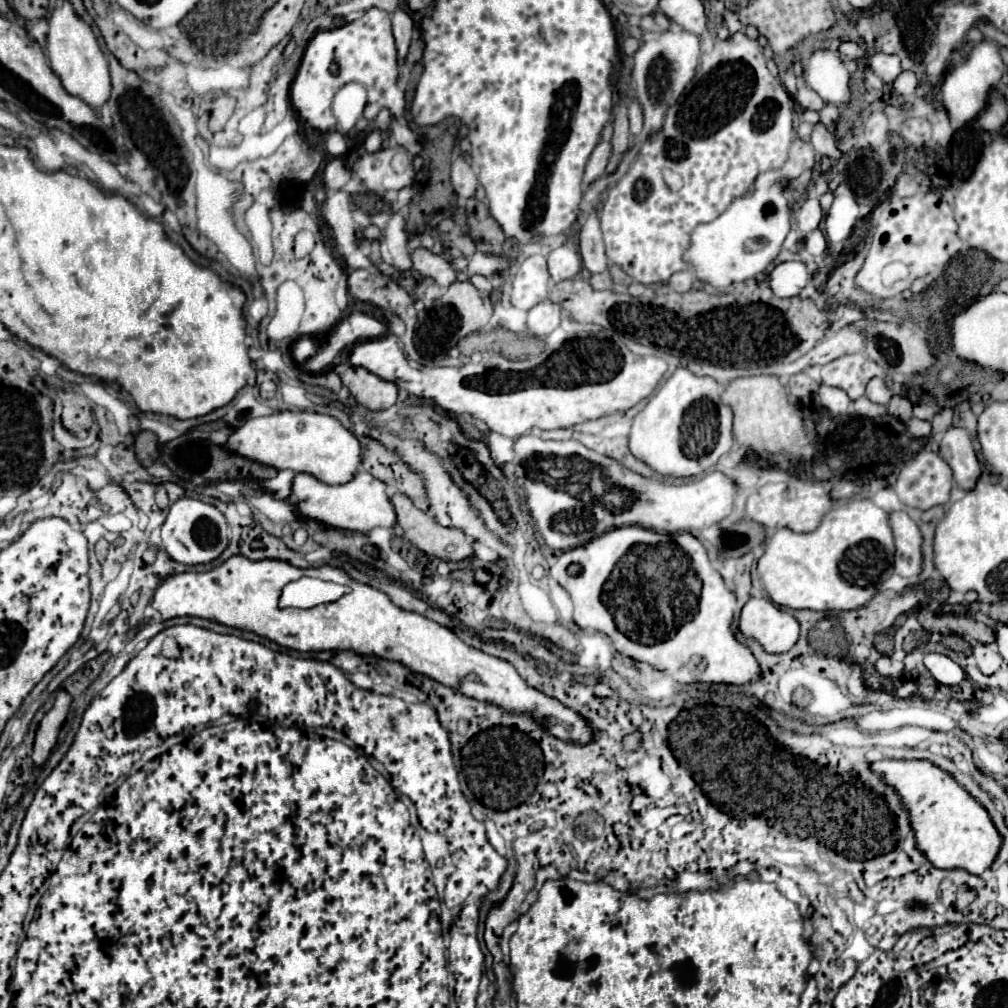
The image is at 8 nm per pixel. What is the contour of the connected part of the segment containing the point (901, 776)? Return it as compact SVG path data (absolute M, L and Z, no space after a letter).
M878 761L872 763L872 769L892 785L900 797L904 797L904 805L908 805L908 811L912 813L912 827L916 829L916 843L920 845L920 851L932 861L932 865L940 869L966 869L972 875L982 875L986 869L992 867L994 859L998 857L998 851L1002 847L1002 835L998 833L994 821L990 819L988 811L944 769L930 761Z

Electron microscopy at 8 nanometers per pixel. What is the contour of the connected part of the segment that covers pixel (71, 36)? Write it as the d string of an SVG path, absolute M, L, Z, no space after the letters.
M64 1L60 7L54 7L52 13L48 15L48 23L50 31L48 31L46 53L52 71L60 77L64 89L70 95L84 99L92 107L100 107L110 93L110 75L108 75L108 63L98 47L92 27L78 17L70 1Z

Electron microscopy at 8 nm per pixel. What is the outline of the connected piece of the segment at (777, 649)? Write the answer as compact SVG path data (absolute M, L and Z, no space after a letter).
M752 597L740 613L740 631L744 637L754 637L768 653L784 653L796 645L800 623L774 601Z

